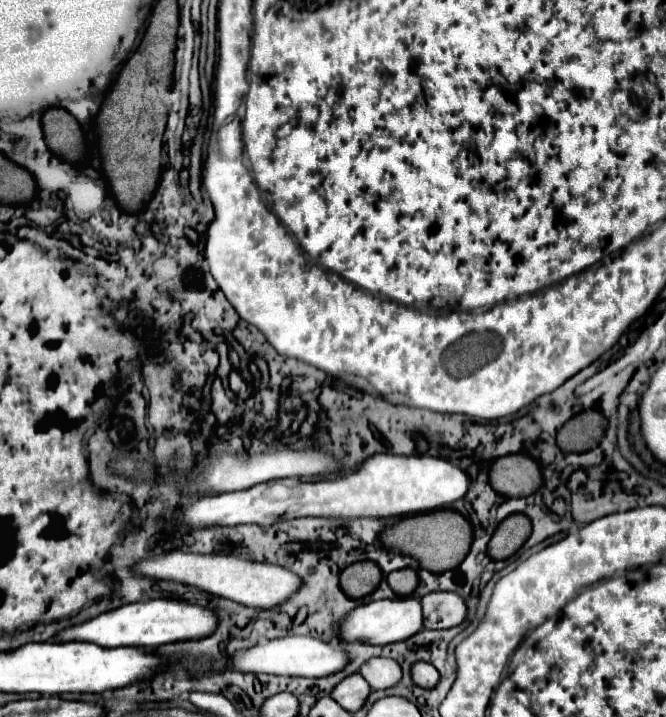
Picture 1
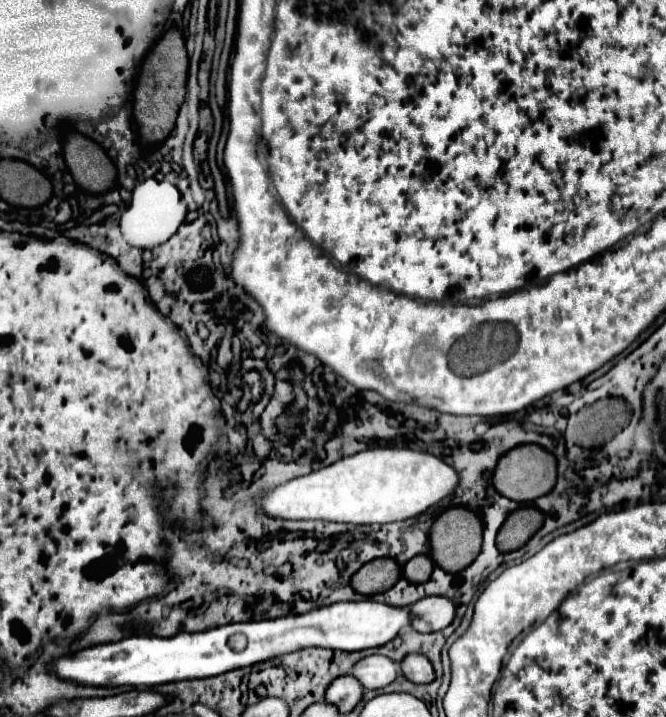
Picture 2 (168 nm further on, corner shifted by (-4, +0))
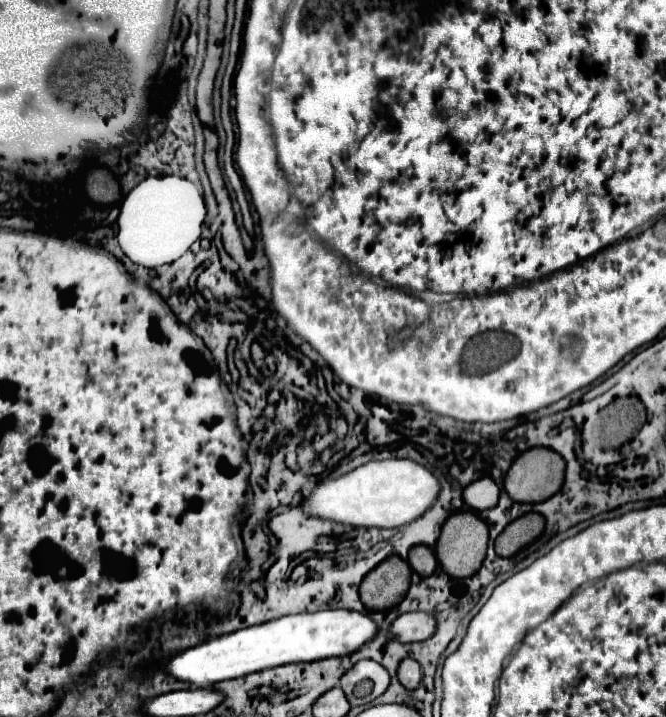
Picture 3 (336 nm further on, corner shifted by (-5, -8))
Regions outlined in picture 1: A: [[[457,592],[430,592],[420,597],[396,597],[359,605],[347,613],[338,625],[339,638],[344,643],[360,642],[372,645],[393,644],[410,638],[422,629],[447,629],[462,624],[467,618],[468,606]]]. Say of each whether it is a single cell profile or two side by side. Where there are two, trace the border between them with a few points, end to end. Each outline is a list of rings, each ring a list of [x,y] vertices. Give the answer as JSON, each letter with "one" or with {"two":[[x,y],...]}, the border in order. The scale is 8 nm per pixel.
{"A":{"two":[[421,598],[419,601],[423,613],[424,628]]}}

